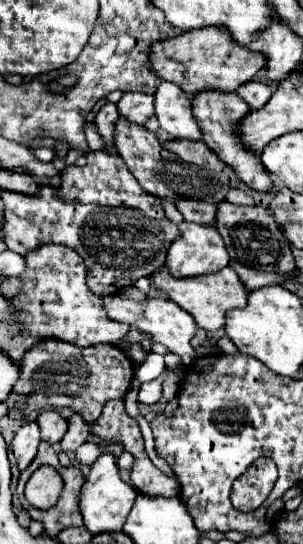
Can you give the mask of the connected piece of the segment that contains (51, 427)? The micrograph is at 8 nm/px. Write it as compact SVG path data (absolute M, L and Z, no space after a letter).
M43 411L37 423L41 427L41 439L47 443L61 441L67 431L67 419L63 419L57 411Z

